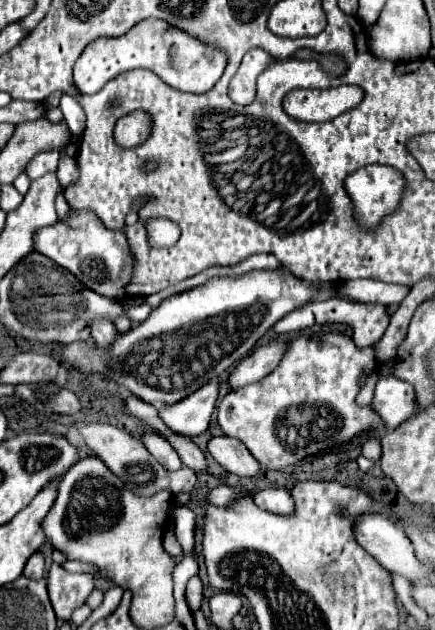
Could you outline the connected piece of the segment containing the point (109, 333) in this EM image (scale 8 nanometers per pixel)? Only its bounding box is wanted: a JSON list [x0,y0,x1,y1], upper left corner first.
[93,319,119,347]

